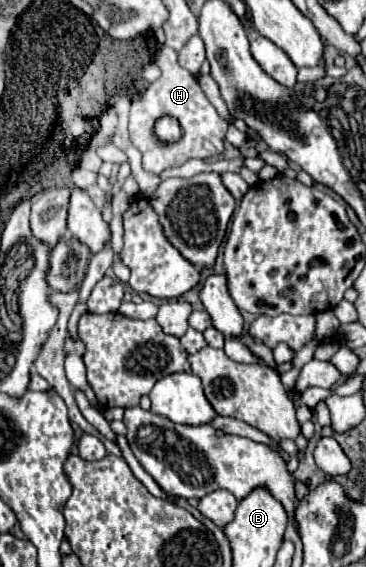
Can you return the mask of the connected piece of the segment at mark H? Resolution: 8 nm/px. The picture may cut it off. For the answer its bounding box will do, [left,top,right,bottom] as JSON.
[128,46,228,174]

